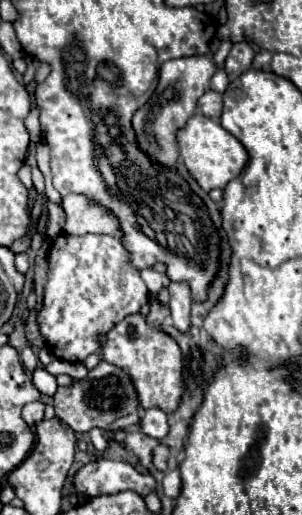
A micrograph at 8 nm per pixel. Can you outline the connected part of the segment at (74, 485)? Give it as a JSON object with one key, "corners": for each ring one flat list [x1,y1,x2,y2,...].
{"corners":[[98,459,86,463,64,487,64,495,72,491,84,495,102,495,102,493,118,493,124,489,134,489,142,497,156,493,158,483,152,475,138,473,130,463,112,461,112,459]]}

